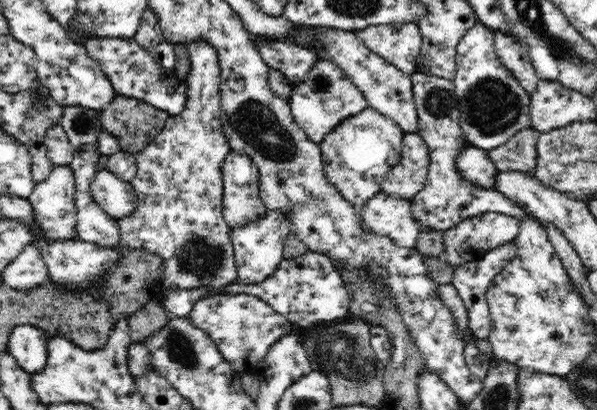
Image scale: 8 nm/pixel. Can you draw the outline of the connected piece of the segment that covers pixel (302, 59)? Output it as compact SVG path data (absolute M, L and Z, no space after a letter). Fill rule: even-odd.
M265 41L257 45L256 51L270 69L279 70L292 84L305 81L305 77L311 73L311 66L320 60L315 51L282 41Z

